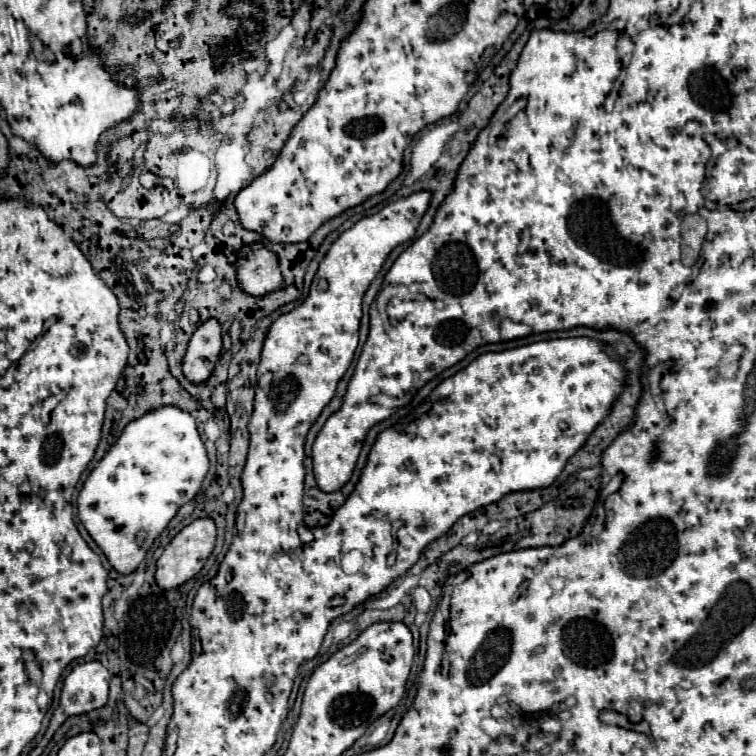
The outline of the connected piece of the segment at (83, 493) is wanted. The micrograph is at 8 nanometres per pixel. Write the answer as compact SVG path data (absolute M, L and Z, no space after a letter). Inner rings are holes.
M176 406L158 408L130 422L124 428L122 436L108 450L108 454L92 470L92 474L84 482L84 488L78 494L78 518L92 536L92 540L100 546L112 568L118 574L132 574L144 560L146 548L162 534L162 530L180 510L180 506L188 504L198 494L206 472L208 456L196 430L194 418ZM142 530L148 532L148 538L144 540L144 544L138 544L136 536Z

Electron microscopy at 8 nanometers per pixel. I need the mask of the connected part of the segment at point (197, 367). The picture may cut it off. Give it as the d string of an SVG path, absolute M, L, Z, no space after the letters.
M218 320L202 322L188 344L182 372L192 384L206 382L214 374L214 366L222 352L222 324Z

